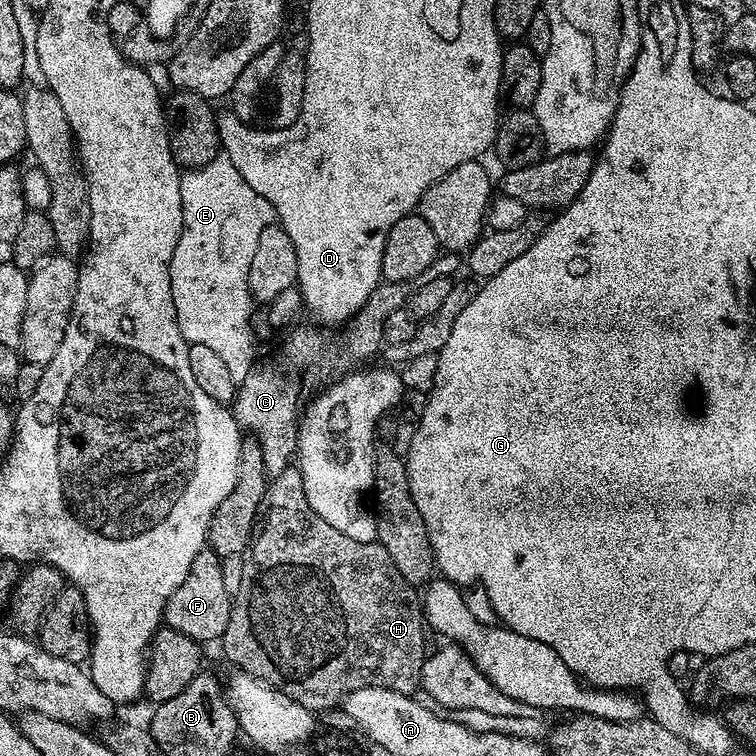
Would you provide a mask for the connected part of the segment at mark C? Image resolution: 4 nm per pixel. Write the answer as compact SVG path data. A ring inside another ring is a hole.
M314 322L293 325L284 335L285 342L278 348L276 362L261 359L253 363L250 372L240 385L231 404L232 415L240 428L261 443L263 462L269 477L282 474L291 467L297 455L299 440L300 392L302 376L313 360L324 361L330 354L327 332ZM250 431L250 432L248 432Z

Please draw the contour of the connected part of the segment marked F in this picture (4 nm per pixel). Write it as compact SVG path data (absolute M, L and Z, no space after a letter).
M207 546L196 555L182 586L178 586L166 602L163 623L167 627L199 642L219 641L223 637L234 603L233 593L226 590L222 579L223 565L221 556Z

